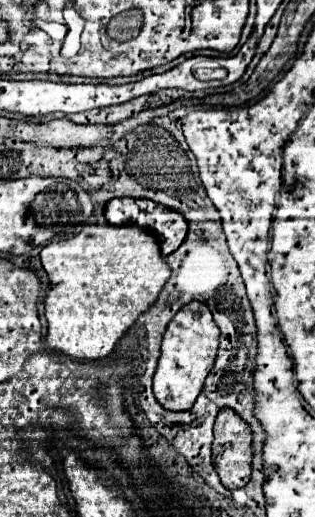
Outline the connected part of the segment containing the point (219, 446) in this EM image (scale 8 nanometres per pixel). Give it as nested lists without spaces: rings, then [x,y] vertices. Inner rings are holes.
[[[220,409],[214,423],[212,463],[226,489],[244,487],[250,479],[250,429],[230,409]]]

